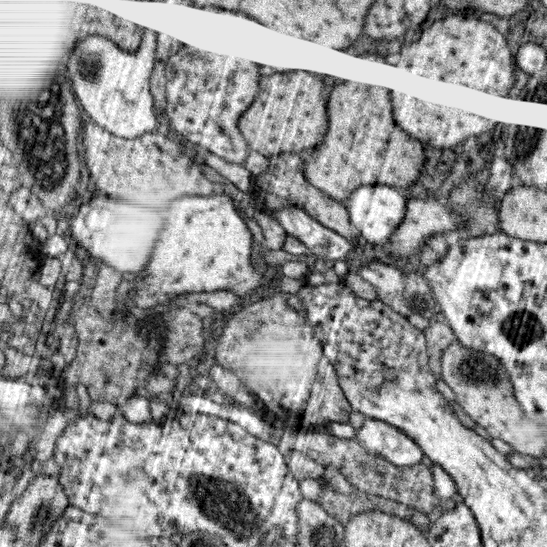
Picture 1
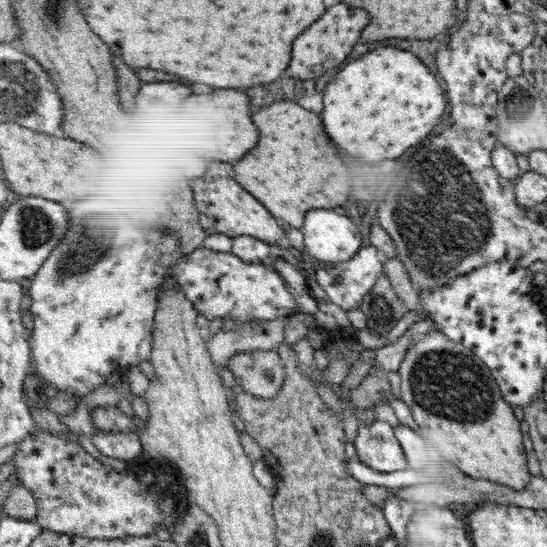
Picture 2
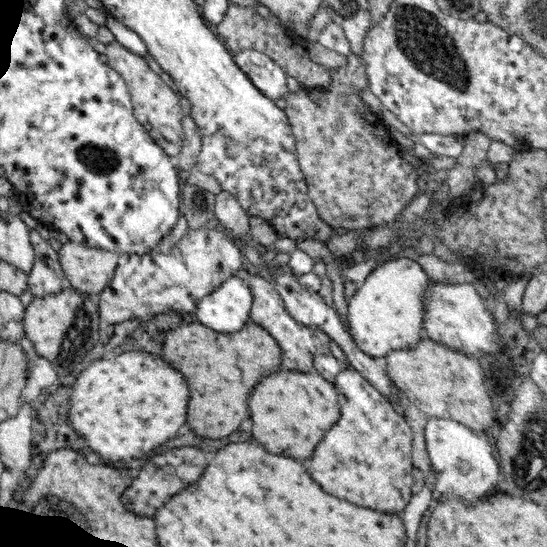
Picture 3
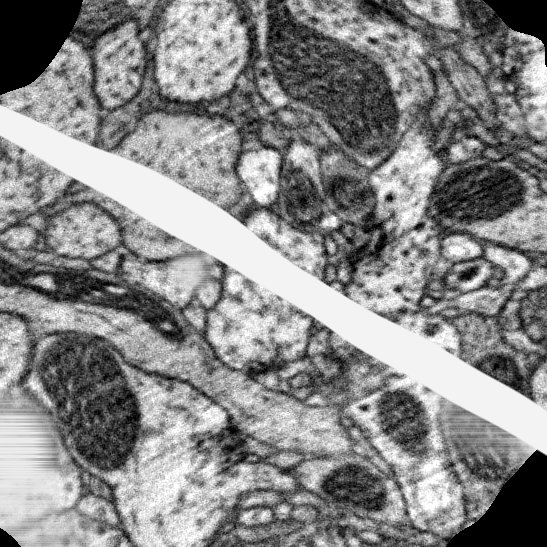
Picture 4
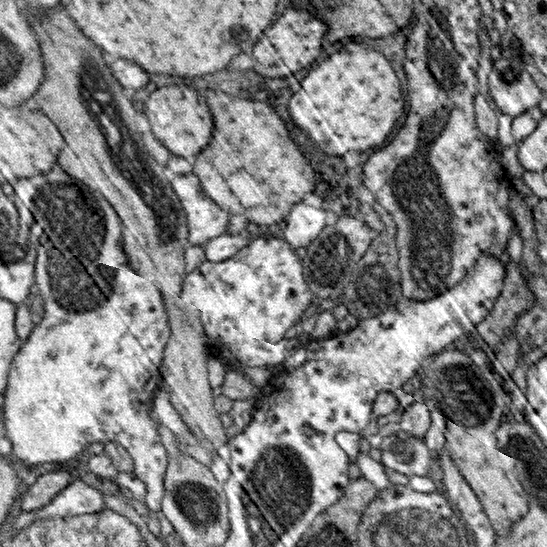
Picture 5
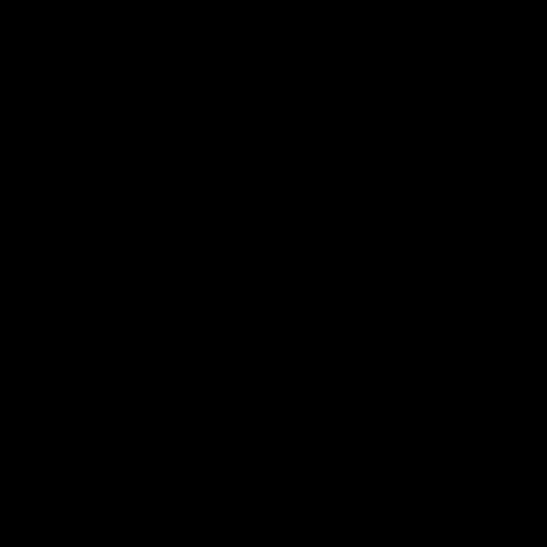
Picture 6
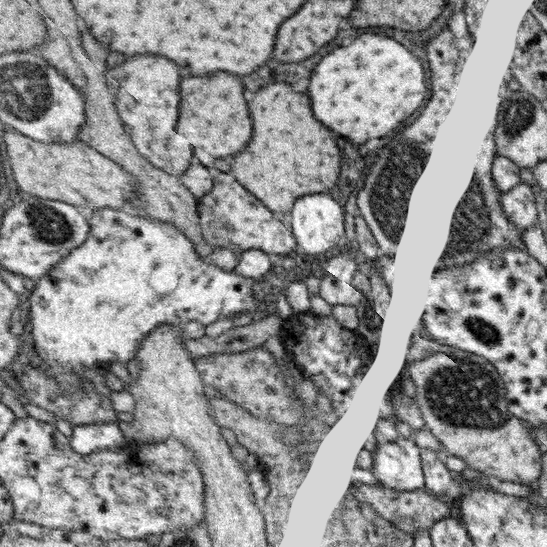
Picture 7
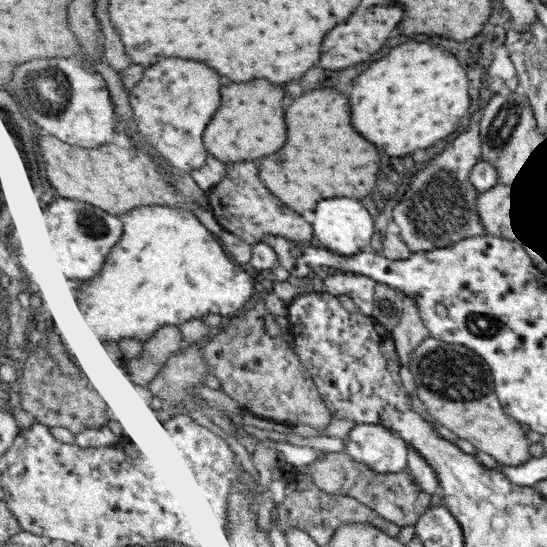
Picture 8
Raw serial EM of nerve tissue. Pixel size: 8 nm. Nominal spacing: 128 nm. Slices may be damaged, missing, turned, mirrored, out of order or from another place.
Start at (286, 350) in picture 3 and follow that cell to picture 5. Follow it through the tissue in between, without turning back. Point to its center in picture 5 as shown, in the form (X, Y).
(207, 222)

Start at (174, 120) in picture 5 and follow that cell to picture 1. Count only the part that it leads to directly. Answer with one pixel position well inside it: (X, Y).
(290, 115)

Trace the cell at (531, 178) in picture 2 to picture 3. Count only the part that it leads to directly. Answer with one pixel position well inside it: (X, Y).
(88, 269)

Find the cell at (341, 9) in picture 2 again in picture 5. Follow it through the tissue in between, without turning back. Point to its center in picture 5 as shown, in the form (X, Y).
(294, 44)

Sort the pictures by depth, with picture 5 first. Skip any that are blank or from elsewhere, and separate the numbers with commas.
5, 4, 2, 7, 8, 1, 3

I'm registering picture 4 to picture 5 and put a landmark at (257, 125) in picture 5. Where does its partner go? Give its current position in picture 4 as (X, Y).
(151, 142)

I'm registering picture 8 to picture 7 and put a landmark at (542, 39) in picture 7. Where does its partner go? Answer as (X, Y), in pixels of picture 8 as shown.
(545, 31)

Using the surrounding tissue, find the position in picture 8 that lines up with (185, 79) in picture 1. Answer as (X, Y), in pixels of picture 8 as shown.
(152, 89)

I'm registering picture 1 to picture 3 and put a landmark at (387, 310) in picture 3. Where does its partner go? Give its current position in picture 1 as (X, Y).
(219, 233)

